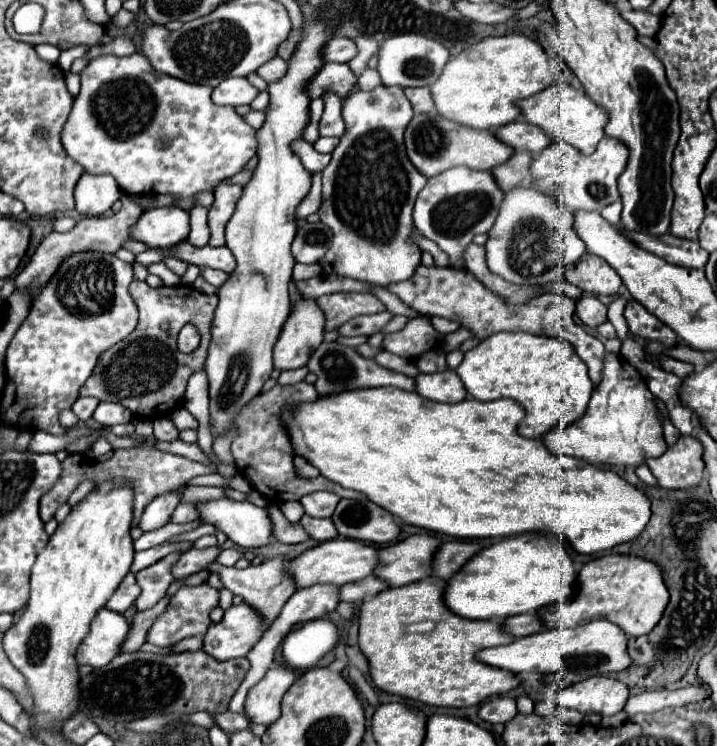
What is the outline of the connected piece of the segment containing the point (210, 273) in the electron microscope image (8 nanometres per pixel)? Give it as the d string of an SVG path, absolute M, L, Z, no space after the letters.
M200 268L200 274L202 274L202 278L204 278L206 282L210 282L210 284L216 286L216 288L220 288L220 286L226 282L226 278L228 278L226 272L214 270L214 268Z

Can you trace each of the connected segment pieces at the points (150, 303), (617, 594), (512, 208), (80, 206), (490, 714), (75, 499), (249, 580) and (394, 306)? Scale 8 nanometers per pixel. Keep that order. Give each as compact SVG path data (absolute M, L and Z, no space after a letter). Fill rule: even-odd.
M138 280L130 284L130 296L138 306L140 322L126 340L112 346L100 356L94 374L82 386L80 396L114 400L126 406L136 418L156 418L166 414L168 410L150 408L180 408L184 404L188 378L204 368L210 346L210 324L214 320L214 308L218 304L218 298L206 296L188 284L174 288L150 288L146 282ZM188 322L198 326L202 334L202 344L196 352L182 354L176 348L176 338L180 328Z
M606 554L590 560L578 572L578 590L566 602L558 602L538 611L545 628L558 624L574 628L592 620L610 620L622 628L628 636L642 636L650 632L668 604L668 590L662 582L662 572L654 562L646 562L636 556Z
M514 188L506 194L486 242L486 260L494 274L514 284L550 284L562 278L564 266L582 256L584 244L572 230L572 214L562 204L534 188Z
M84 174L74 192L76 212L82 216L100 216L108 212L120 196L122 190L112 176Z
M492 696L486 700L478 716L490 724L506 724L516 716L516 700L510 696Z
M84 480L84 484L78 484L78 488L70 494L70 498L68 498L68 504L70 506L76 506L90 490L94 488L94 482L90 482L90 480Z
M272 558L272 560L266 560L258 566L248 566L244 570L228 568L228 566L222 566L222 564L212 564L212 566L208 566L208 570L216 572L220 576L222 584L228 590L232 590L236 596L240 596L244 604L250 604L250 608L254 608L262 616L266 626L272 624L272 620L278 616L278 612L282 610L286 600L294 594L294 584L284 574L284 560L282 558Z
M372 286L370 292L372 292L374 296L378 296L378 298L386 304L386 308L388 308L392 314L404 314L404 316L408 316L408 318L418 316L418 312L410 310L408 306L404 306L404 304L402 304L402 302L400 302L392 292L388 292L384 286Z

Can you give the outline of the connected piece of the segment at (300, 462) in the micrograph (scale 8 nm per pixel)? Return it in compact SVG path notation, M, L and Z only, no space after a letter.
M296 456L296 458L294 458L294 466L296 466L298 474L302 474L302 476L306 476L306 478L314 478L314 476L320 474L318 468L314 468L308 460L304 460L304 456Z

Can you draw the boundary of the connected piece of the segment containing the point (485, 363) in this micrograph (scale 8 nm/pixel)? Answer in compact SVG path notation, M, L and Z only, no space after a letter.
M498 332L482 340L464 354L456 374L468 394L480 402L498 398L516 400L526 410L526 418L518 426L518 432L526 438L542 438L550 428L580 420L594 390L588 368L570 342L528 332Z

